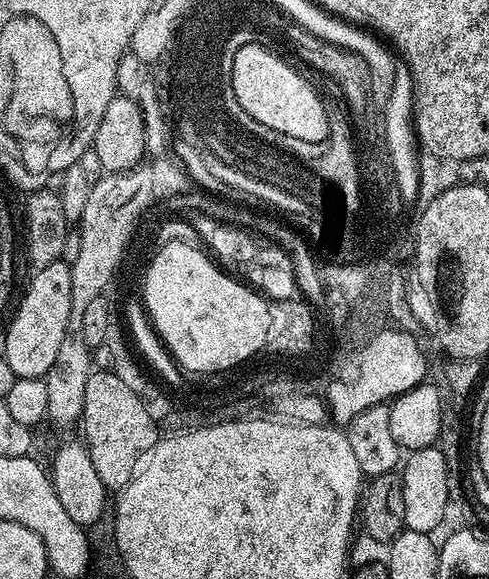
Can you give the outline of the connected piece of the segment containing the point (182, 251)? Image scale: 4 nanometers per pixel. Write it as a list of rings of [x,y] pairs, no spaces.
[[[171,243],[156,252],[145,273],[143,292],[149,297],[149,305],[153,305],[153,317],[157,317],[161,333],[165,333],[165,337],[169,337],[169,345],[177,349],[177,363],[184,363],[190,372],[202,375],[211,369],[236,370],[238,359],[261,353],[271,330],[271,305],[262,294],[226,272],[204,248]]]

